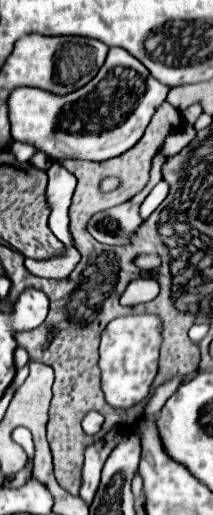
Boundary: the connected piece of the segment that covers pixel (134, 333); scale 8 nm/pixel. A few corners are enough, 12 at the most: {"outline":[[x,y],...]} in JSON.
{"outline":[[154,314],[114,318],[98,366],[110,406],[148,398],[162,342]]}

